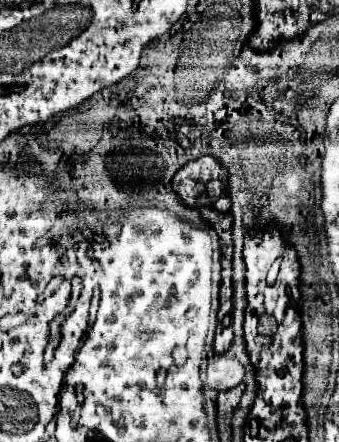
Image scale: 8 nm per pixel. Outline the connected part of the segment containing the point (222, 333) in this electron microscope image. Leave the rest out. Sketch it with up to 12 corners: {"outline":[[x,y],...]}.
{"outline":[[218,326],[214,338],[215,353],[225,352],[234,332],[231,326]]}

